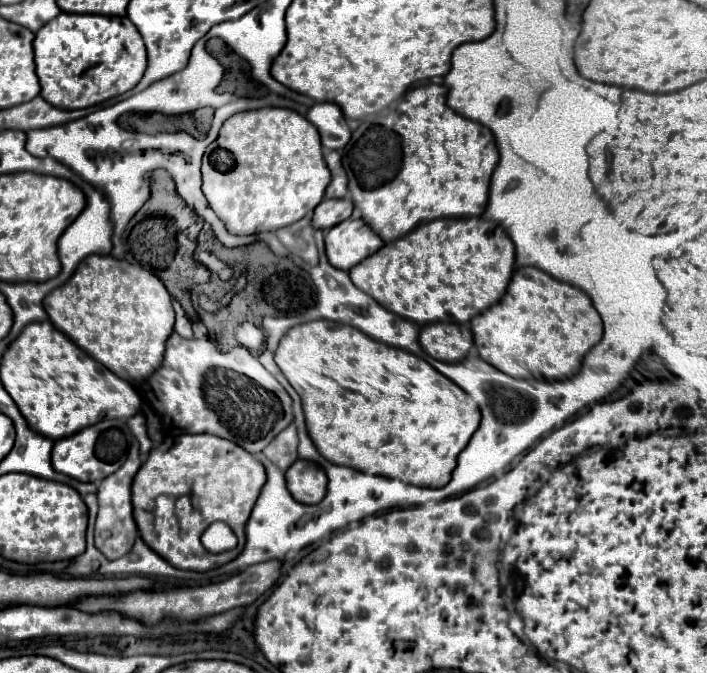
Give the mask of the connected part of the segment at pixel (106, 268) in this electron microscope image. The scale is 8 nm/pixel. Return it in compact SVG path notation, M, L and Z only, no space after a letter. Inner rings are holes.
M87 256L77 272L43 300L43 306L57 330L65 332L81 350L89 352L89 356L127 382L145 380L157 370L175 324L175 312L165 284L149 270L111 256Z

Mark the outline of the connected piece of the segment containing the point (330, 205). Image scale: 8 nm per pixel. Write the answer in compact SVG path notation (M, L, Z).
M323 200L315 212L313 212L313 228L321 228L321 230L329 230L335 224L347 220L353 212L353 202L351 200Z

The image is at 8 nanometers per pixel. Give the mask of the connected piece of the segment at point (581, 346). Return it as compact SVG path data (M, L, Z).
M517 268L501 302L493 304L471 322L479 356L513 378L561 380L575 374L583 356L601 340L603 322L591 298L539 268Z

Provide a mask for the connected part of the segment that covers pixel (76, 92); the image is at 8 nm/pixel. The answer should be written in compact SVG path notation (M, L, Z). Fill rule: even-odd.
M61 12L57 18L53 18L35 34L33 50L35 50L37 76L41 84L41 96L49 104L65 110L89 108L109 98L115 98L119 94L125 94L127 90L137 86L137 82L141 80L147 68L147 52L145 52L145 44L139 30L129 18L119 18L119 16Z

